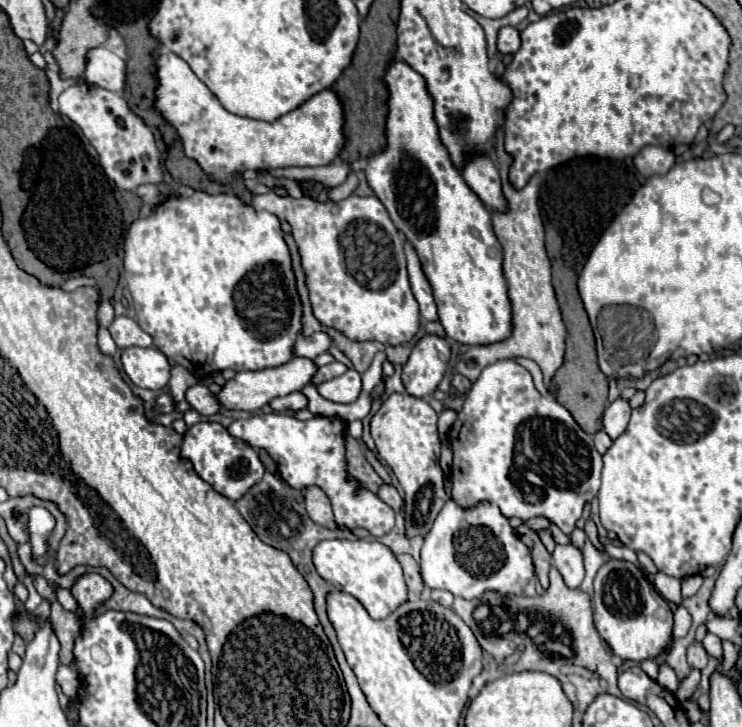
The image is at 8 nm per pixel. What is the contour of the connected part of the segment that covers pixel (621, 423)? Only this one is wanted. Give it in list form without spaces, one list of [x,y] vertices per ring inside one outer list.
[[[618,397],[616,401],[612,401],[606,411],[604,411],[604,431],[612,437],[612,439],[618,439],[618,435],[624,433],[626,425],[628,425],[628,419],[630,419],[630,405],[626,399]]]

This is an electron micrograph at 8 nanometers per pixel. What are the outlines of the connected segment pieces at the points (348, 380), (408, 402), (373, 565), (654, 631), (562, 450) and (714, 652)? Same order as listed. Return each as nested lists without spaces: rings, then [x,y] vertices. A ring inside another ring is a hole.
[[[348,369],[344,375],[318,385],[318,391],[322,397],[326,397],[334,403],[352,403],[358,399],[358,395],[362,391],[360,373],[356,369]]]
[[[394,393],[382,403],[380,411],[372,417],[370,423],[378,453],[390,465],[404,489],[406,537],[424,537],[448,499],[444,491],[444,473],[438,465],[440,439],[436,421],[436,411],[424,399],[416,399],[408,393]]]
[[[332,539],[320,541],[314,549],[316,571],[338,591],[354,595],[372,619],[386,619],[394,609],[408,601],[408,587],[402,575],[402,567],[390,547],[378,541],[364,539]]]
[[[622,559],[604,563],[594,577],[594,625],[600,637],[620,659],[654,659],[672,641],[672,609],[654,589],[646,573]]]
[[[498,361],[480,373],[468,391],[462,411],[458,413],[450,433],[450,443],[454,451],[452,497],[464,507],[472,507],[480,501],[492,501],[506,517],[546,517],[570,535],[576,521],[582,517],[584,505],[592,501],[600,487],[602,455],[594,447],[594,437],[574,421],[566,407],[542,397],[532,383],[532,375],[516,361]]]
[[[708,633],[708,635],[704,637],[702,645],[704,645],[704,649],[706,649],[706,653],[708,653],[710,657],[714,657],[714,659],[720,659],[720,661],[722,661],[722,643],[720,643],[720,639],[718,639],[716,635]]]

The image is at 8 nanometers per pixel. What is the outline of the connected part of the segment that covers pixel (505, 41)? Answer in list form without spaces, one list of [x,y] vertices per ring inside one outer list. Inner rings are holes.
[[[514,27],[500,29],[498,35],[498,51],[500,53],[516,53],[520,49],[520,31]]]

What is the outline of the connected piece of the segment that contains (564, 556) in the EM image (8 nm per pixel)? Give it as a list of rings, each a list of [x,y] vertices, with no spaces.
[[[572,543],[570,545],[556,545],[552,559],[554,559],[554,565],[558,565],[558,571],[564,577],[564,583],[570,589],[580,587],[580,583],[584,579],[582,553]]]

